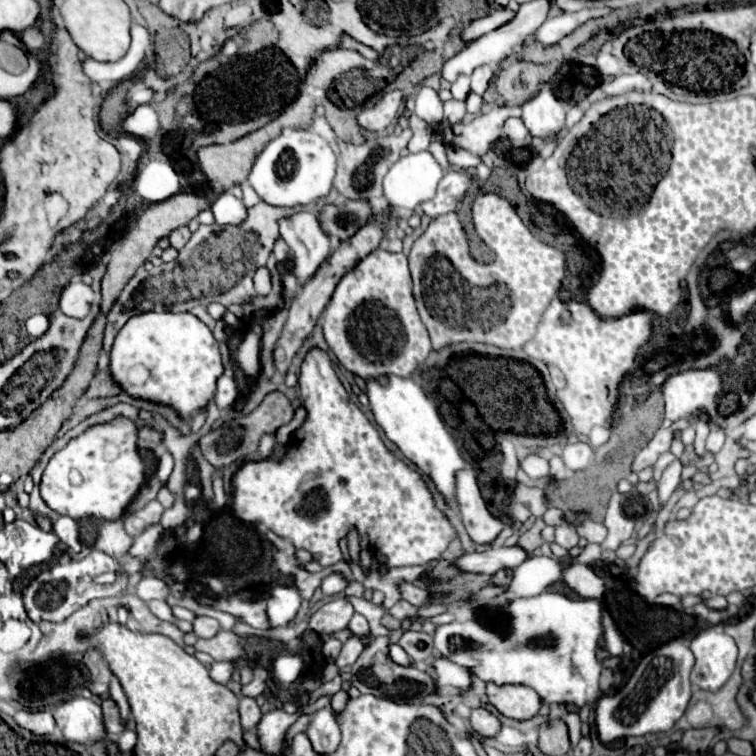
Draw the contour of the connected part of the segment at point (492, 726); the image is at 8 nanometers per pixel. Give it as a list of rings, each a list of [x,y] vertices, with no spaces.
[[[473,709],[469,719],[471,719],[473,731],[483,737],[495,737],[501,729],[501,721],[493,713],[489,713],[487,709]]]

